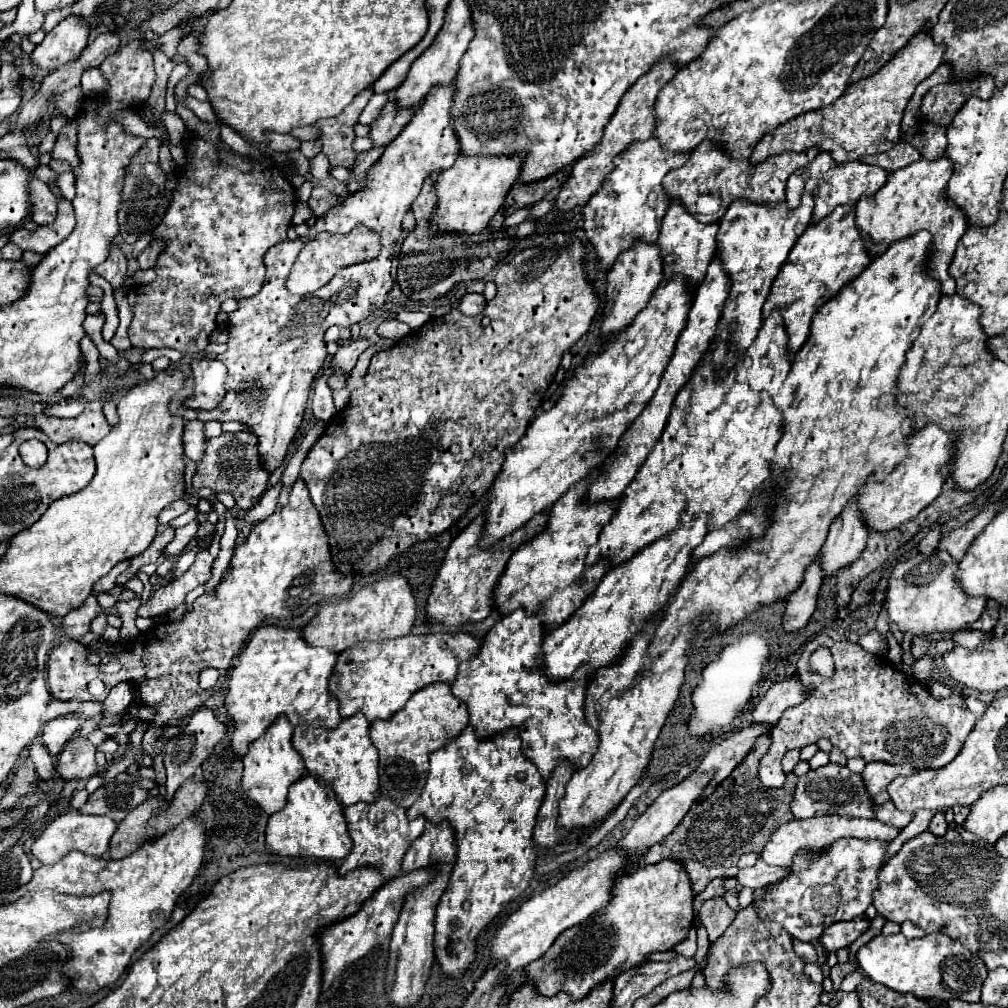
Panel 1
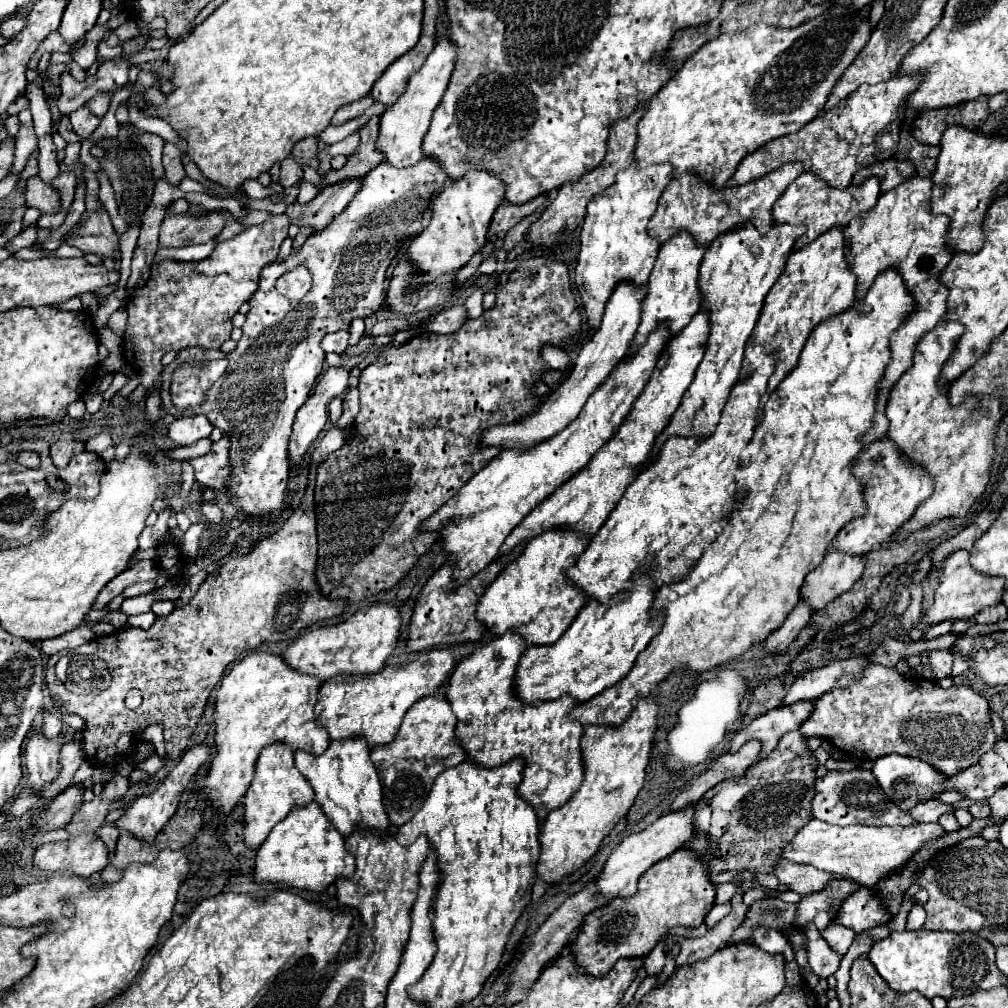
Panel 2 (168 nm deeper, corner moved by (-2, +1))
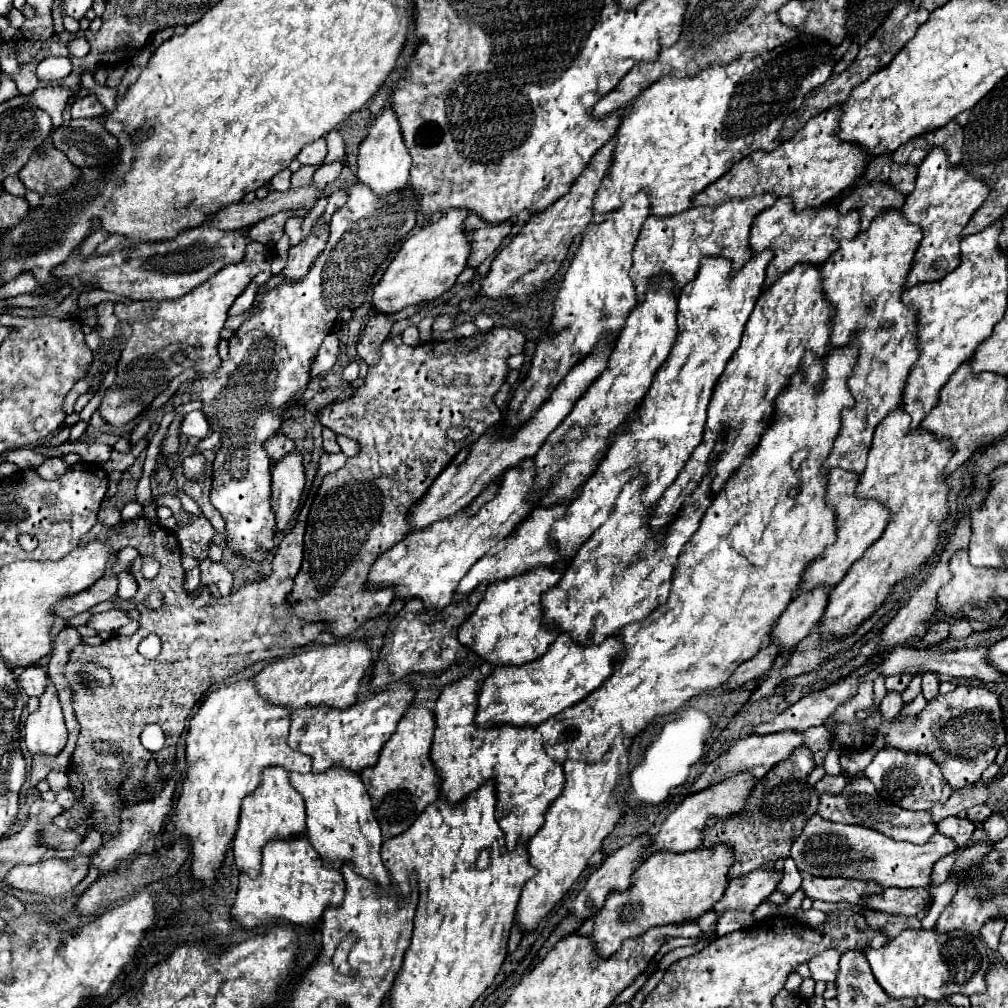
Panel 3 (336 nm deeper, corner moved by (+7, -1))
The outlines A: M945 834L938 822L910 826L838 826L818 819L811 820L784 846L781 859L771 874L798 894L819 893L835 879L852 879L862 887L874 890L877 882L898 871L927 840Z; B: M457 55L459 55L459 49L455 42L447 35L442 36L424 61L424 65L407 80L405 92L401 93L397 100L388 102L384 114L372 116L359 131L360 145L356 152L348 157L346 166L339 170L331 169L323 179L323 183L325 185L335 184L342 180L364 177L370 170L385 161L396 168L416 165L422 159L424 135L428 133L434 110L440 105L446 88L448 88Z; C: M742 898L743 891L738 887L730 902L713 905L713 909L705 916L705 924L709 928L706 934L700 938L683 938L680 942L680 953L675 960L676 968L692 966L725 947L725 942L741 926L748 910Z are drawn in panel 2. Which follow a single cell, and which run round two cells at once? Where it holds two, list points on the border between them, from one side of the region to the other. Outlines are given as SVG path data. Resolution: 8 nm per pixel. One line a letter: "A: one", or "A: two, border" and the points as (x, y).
A: two, border (781, 859), (785, 858), (798, 864), (812, 865), (820, 870), (845, 877)
B: two, border (379, 116), (379, 131), (375, 146), (384, 155), (385, 160)
C: two, border (731, 901), (730, 910), (709, 928)

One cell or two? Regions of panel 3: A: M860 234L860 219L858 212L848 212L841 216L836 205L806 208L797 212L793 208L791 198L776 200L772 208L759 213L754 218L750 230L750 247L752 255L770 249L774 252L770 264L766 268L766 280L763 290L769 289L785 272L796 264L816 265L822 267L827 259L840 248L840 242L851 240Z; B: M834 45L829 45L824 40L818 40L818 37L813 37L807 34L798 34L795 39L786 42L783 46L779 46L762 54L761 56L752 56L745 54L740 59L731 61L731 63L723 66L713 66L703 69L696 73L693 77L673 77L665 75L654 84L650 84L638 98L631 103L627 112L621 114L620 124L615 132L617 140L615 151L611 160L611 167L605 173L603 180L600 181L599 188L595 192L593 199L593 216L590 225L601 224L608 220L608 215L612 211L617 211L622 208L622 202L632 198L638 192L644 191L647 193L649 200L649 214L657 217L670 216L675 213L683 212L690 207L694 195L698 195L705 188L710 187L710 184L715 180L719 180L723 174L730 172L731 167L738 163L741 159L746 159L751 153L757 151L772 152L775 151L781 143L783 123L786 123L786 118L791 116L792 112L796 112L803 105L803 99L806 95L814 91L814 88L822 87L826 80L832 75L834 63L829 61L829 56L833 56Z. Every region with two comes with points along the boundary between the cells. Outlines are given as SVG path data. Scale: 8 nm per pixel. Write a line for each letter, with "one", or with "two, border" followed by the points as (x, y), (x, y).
A: one
B: one

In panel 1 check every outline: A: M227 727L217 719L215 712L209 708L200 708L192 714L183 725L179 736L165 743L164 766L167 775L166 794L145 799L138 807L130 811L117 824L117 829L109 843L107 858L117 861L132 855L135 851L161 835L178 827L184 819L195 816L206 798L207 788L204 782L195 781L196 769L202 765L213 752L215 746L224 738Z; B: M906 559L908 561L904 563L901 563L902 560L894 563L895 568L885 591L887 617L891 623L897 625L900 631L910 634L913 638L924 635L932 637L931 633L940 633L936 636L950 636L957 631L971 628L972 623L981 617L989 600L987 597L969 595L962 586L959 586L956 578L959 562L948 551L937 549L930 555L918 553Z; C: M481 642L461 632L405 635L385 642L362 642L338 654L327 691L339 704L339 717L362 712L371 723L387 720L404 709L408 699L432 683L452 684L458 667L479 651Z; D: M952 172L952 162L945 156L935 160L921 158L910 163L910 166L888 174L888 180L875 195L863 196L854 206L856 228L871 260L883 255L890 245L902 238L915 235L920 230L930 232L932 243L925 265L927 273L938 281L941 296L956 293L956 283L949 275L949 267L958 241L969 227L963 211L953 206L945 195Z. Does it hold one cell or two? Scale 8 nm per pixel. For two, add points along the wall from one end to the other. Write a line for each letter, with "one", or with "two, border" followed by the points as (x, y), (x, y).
A: two, border (192, 778), (188, 778), (175, 791), (167, 805), (163, 796)
B: one
C: one
D: one

